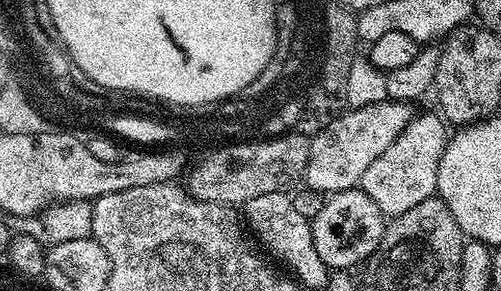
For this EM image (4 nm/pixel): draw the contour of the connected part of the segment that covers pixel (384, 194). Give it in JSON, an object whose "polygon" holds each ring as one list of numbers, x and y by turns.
{"polygon":[[416,114,412,117,397,141,393,141,393,145,389,145,389,149,385,149,385,153,381,153,369,169,365,169,361,190,373,201,373,205,377,205,384,217,405,213,413,209,413,205,421,205,421,201,436,194,437,169,447,148,449,127,438,114,435,115]]}

